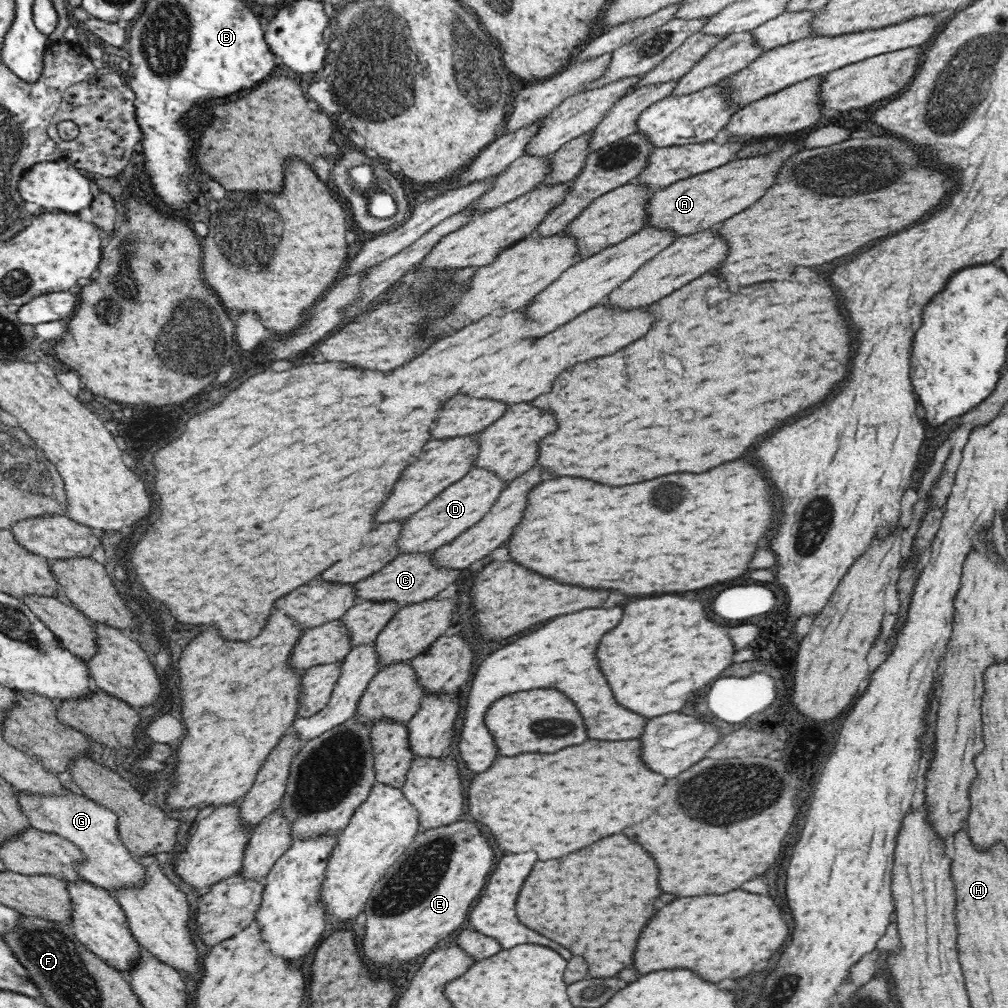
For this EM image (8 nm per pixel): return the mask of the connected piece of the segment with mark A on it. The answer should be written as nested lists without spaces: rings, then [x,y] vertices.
[[[794,141],[782,143],[781,149],[775,153],[760,154],[755,157],[748,157],[730,161],[718,168],[709,170],[691,176],[690,178],[679,180],[670,186],[655,190],[654,194],[647,202],[647,224],[646,226],[655,226],[660,230],[673,230],[675,236],[688,236],[694,232],[704,232],[708,230],[712,224],[724,222],[730,216],[734,216],[736,212],[742,212],[744,208],[752,206],[764,192],[766,188],[770,188],[776,180],[776,170],[782,166],[782,162],[786,162],[790,156],[801,154],[803,152],[803,141]]]

